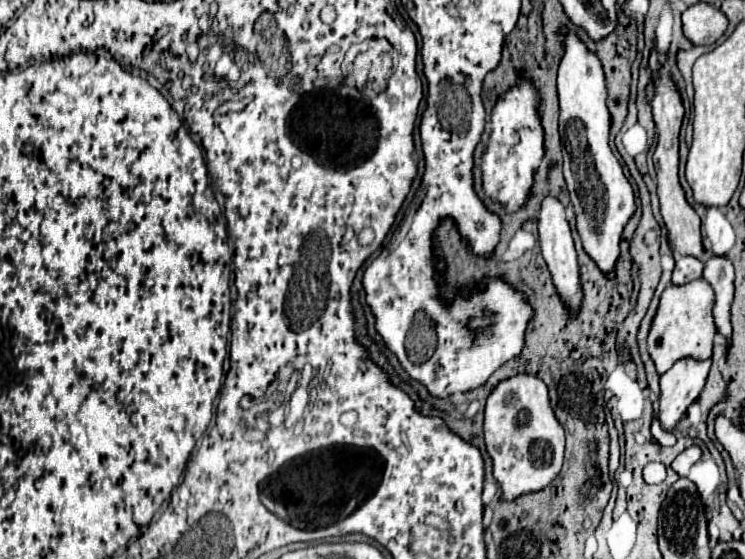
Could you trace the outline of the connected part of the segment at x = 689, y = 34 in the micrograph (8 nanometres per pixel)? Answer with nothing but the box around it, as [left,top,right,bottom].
[682,2,728,44]

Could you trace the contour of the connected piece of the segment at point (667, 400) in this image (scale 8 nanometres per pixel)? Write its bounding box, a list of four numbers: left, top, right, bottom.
[658,358,712,430]

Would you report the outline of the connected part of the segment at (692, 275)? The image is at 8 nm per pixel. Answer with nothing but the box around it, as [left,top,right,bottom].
[672,256,704,286]

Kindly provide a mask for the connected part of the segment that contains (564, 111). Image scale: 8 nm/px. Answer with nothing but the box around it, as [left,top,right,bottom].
[558,32,636,280]

